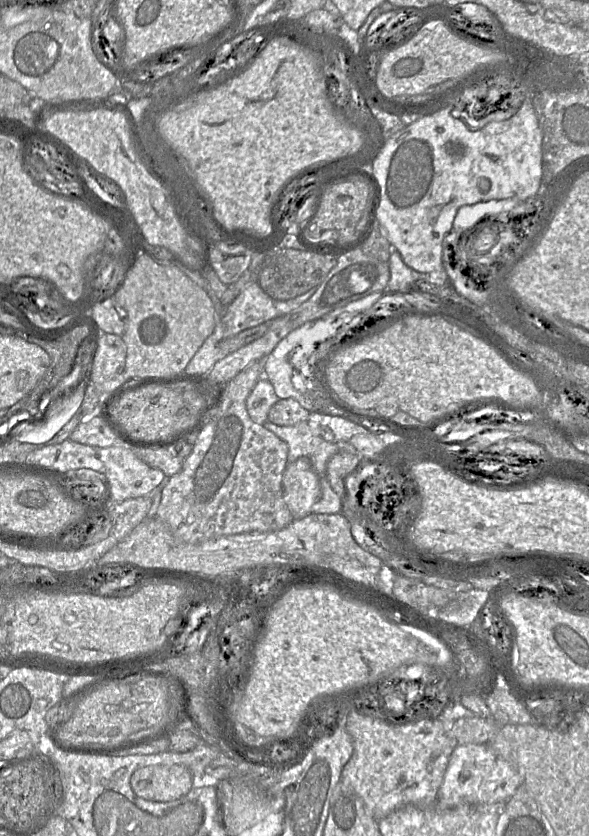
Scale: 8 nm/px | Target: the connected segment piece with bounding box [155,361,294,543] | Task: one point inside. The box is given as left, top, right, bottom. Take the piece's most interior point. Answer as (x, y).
(231, 483)

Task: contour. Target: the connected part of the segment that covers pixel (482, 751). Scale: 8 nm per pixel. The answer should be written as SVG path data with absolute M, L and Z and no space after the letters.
M458 745L450 756L442 785L438 790L436 807L450 809L463 803L505 803L521 784L521 776L517 770L488 745Z

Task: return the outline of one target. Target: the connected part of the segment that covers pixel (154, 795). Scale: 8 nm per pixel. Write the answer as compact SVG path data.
M179 764L149 765L131 776L137 796L151 801L169 802L186 795L193 787L189 769Z

